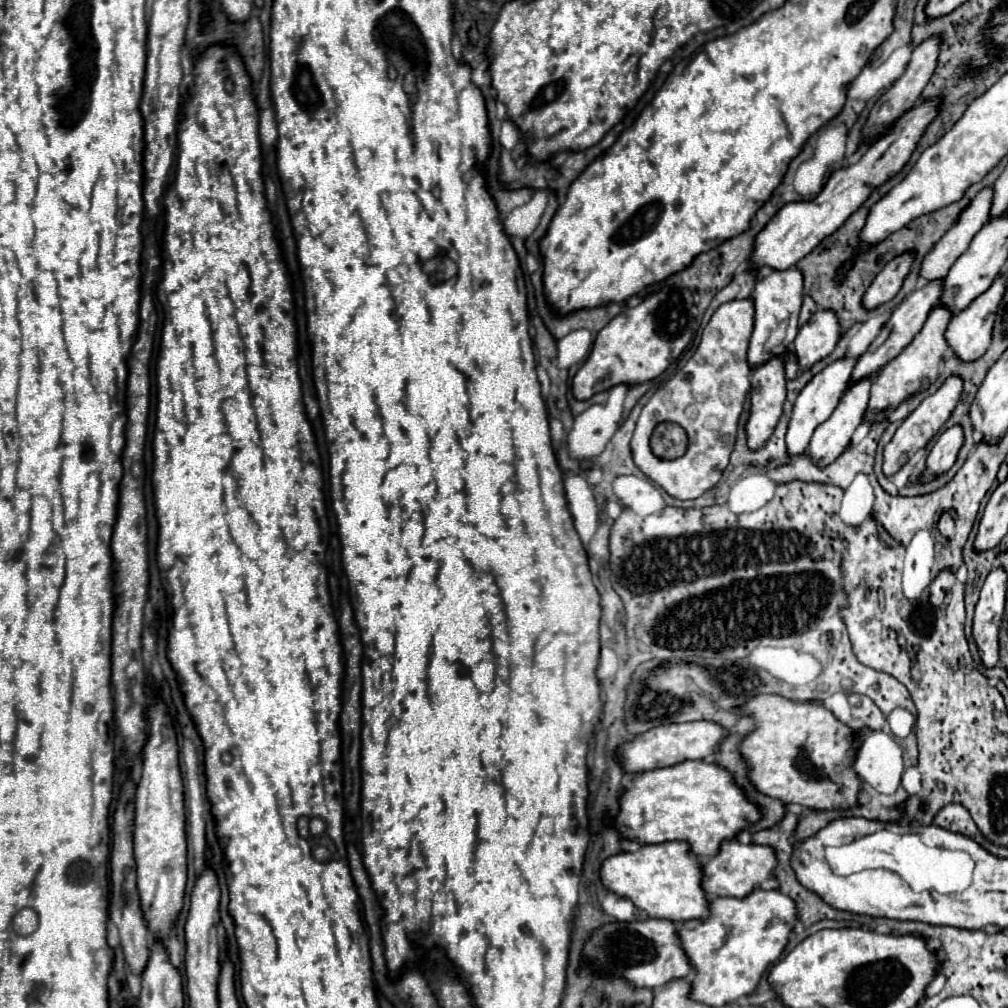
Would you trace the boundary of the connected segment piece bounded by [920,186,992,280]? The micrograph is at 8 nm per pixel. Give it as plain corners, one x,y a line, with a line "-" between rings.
982,188
970,206
960,214
958,222
946,232
946,236
924,258
920,276
926,280
944,278
952,264
968,250
974,234
988,222
988,208
992,208
992,188

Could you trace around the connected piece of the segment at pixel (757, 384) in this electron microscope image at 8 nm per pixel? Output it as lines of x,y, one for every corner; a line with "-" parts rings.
772,356
754,370
750,400
752,408
746,434
750,450
758,450
772,436
786,400
786,374
780,356

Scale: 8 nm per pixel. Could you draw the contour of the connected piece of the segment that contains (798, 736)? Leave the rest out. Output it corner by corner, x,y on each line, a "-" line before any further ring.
762,694
752,698
744,708
738,708
738,712
752,716
758,724
756,730
744,738
742,756
750,766
750,780
762,794
778,798
786,804
802,804
812,810
848,810
858,806
862,786
862,780
854,770
858,740
854,730
840,722
824,704
792,702
780,696

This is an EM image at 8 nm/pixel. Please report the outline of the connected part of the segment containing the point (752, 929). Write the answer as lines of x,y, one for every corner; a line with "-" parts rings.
754,890
746,898
712,898
710,916
704,920
688,920
678,932
682,948
696,970
692,998
708,1006
724,1006
752,994
768,966
784,952
796,922
796,904
778,890

